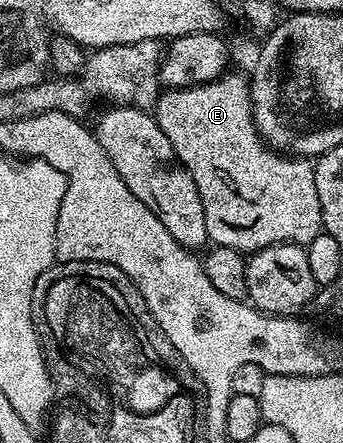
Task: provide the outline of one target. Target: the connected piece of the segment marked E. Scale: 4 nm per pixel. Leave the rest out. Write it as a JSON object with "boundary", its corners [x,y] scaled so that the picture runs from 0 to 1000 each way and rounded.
{"boundary":[[[653,165],[638,176],[606,187],[589,187],[571,196],[501,196],[478,203],[446,244],[449,269],[464,278],[466,291],[478,296],[481,309],[501,323],[513,352],[534,368],[536,381],[560,395],[574,433],[583,436],[586,458],[595,465],[603,537],[624,555],[673,558],[685,567],[741,571],[776,558],[808,553],[810,549],[840,546],[889,553],[901,544],[913,544],[913,535],[924,535],[942,521],[936,454],[924,445],[924,409],[918,406],[918,379],[910,361],[895,354],[851,354],[781,330],[773,316],[755,305],[755,293],[738,264],[738,246],[732,244],[732,192],[723,172],[717,167],[673,167]]]}

